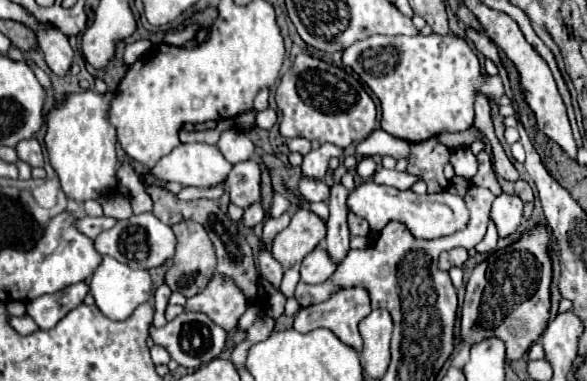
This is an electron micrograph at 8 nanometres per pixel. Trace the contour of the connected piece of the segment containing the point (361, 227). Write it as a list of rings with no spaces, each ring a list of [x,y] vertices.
[[[349,212],[349,230],[353,236],[367,236],[369,234],[369,224],[363,218],[357,218],[357,214]]]

